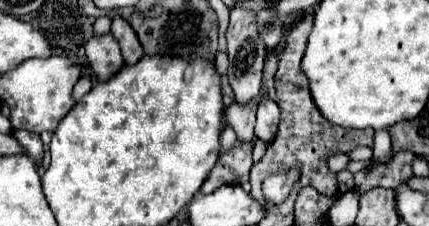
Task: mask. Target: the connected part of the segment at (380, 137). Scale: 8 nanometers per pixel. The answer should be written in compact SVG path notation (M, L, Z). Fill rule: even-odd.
M387 130L375 132L373 148L375 148L375 156L380 164L387 164L391 160L391 138L389 138Z

